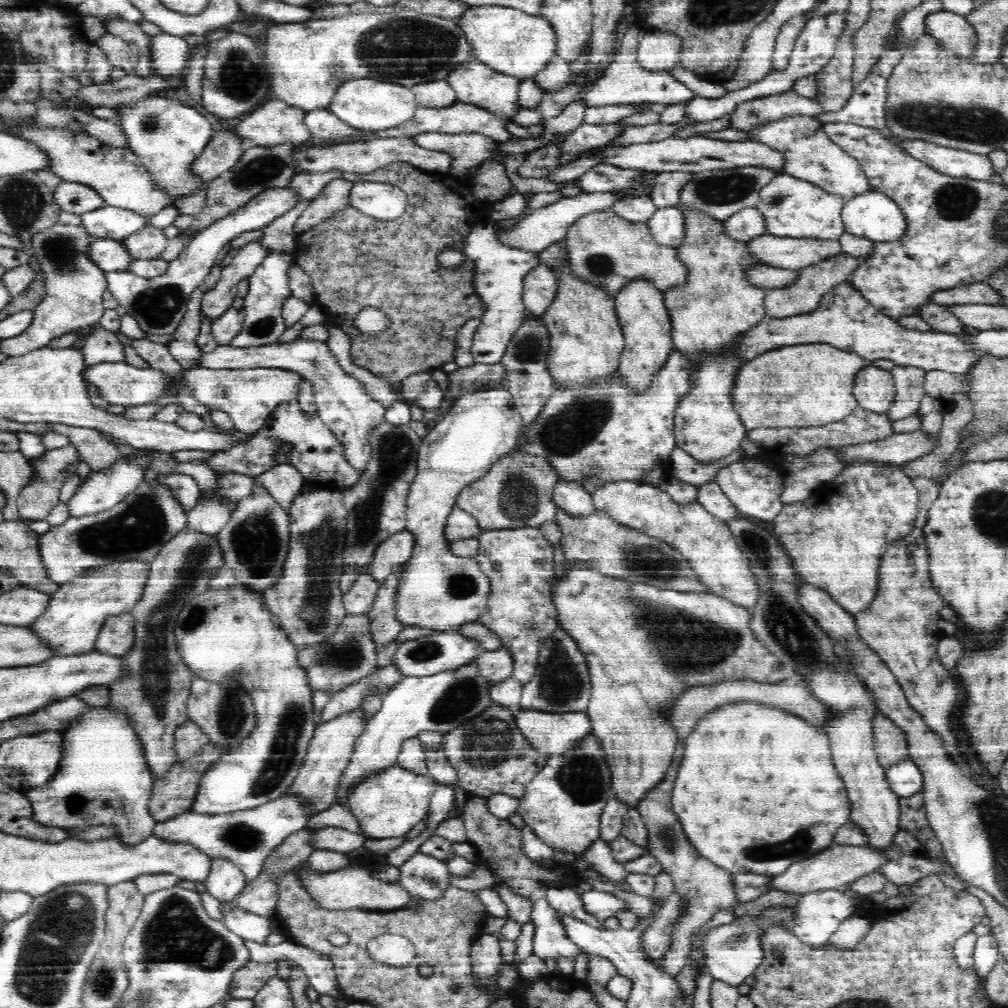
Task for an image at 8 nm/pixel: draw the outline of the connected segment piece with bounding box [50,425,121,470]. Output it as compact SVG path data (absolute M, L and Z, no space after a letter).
M55 425L50 431L66 436L67 442L78 449L80 458L92 469L104 469L121 456L118 447L101 436L98 429Z

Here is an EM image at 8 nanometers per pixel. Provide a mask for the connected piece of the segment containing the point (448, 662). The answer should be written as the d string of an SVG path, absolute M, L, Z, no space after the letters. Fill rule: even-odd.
M457 628L448 631L436 631L434 634L420 636L419 638L407 640L398 645L392 663L400 668L407 677L430 676L440 672L452 672L460 667L474 662L484 652L474 639L466 639L457 632Z

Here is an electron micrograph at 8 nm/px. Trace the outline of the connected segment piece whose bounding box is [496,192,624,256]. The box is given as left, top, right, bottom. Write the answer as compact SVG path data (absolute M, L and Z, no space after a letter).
M583 192L577 197L562 197L560 200L556 200L554 204L546 206L546 208L530 210L530 212L518 222L518 224L510 226L508 230L498 232L496 236L500 239L500 243L504 243L516 249L534 251L540 256L545 248L548 248L548 246L555 242L564 240L568 229L580 217L594 211L610 209L611 204L618 200L624 200L623 196L619 196L619 194L610 194L609 192Z

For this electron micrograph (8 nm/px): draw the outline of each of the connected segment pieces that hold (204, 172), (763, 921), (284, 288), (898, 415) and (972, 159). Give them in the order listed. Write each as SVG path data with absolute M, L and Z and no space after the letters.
M231 125L225 132L212 136L208 146L200 153L194 162L194 171L198 173L206 186L211 180L218 178L223 172L230 170L246 154L244 147L244 137L233 132Z
M768 905L757 915L736 915L731 923L710 929L704 942L704 958L713 980L722 980L738 987L748 976L753 976L764 958L760 936L764 936L772 926L782 926L789 930L791 922L795 919L796 909L797 905Z
M269 252L262 264L256 268L255 272L252 272L252 276L248 276L249 288L243 306L245 322L242 330L238 332L238 336L229 343L231 346L235 348L256 348L270 345L278 342L279 338L287 330L288 327L286 327L286 323L282 318L282 306L292 296L287 274L294 261L295 257L292 252Z
M895 365L890 373L895 379L896 400L887 415L891 421L915 415L926 399L924 390L926 370L910 365Z
M891 137L891 140L894 140L895 144L902 145L918 160L924 161L945 175L981 181L987 181L995 175L990 159L983 153L962 151L958 148L948 148L924 141L900 142L900 139L896 137Z

